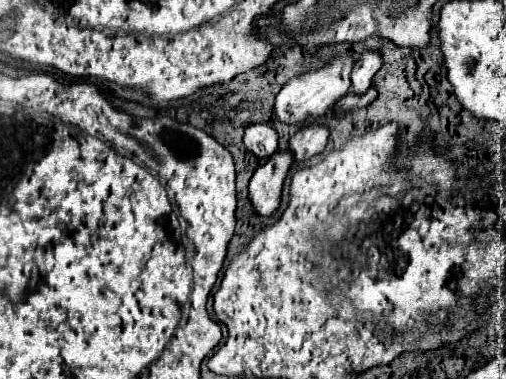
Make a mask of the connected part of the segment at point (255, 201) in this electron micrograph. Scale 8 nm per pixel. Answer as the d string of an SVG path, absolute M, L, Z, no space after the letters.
M276 152L260 166L250 180L250 202L260 216L272 216L282 202L282 186L292 166L290 152Z

